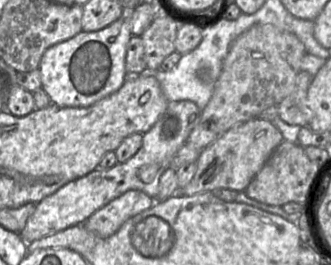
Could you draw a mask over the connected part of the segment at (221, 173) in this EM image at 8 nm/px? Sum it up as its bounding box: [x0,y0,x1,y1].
[176,118,283,196]

